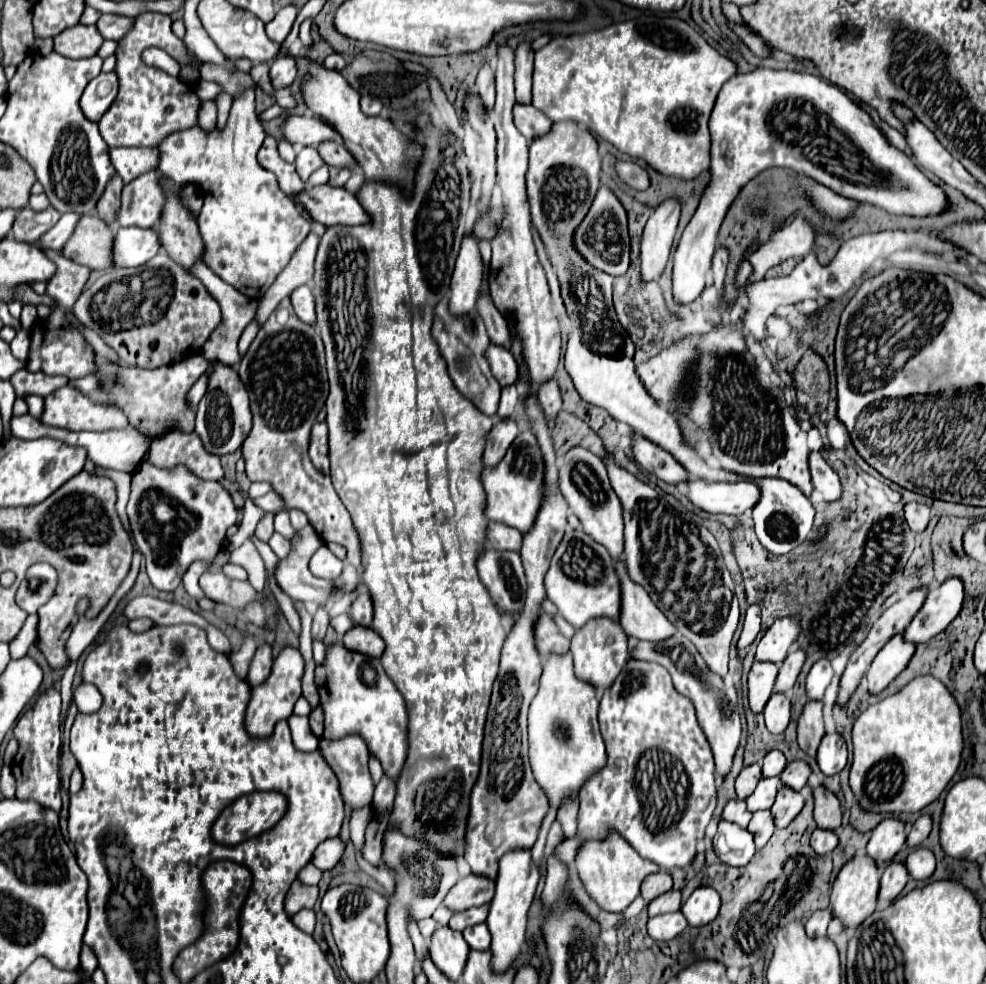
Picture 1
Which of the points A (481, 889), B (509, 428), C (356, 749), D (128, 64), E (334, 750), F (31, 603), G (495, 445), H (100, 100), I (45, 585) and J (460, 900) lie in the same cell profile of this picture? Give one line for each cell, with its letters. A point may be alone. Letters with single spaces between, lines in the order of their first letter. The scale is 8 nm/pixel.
A J
B G
C E
D
F I
H

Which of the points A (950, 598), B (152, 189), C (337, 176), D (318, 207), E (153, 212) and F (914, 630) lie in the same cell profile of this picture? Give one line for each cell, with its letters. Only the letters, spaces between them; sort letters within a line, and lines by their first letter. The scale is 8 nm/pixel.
A F
B E
C
D

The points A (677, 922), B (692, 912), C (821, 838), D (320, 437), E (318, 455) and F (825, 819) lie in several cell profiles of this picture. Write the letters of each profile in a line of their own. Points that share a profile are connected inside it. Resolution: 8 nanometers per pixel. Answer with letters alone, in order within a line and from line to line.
A
B
C
D E
F

